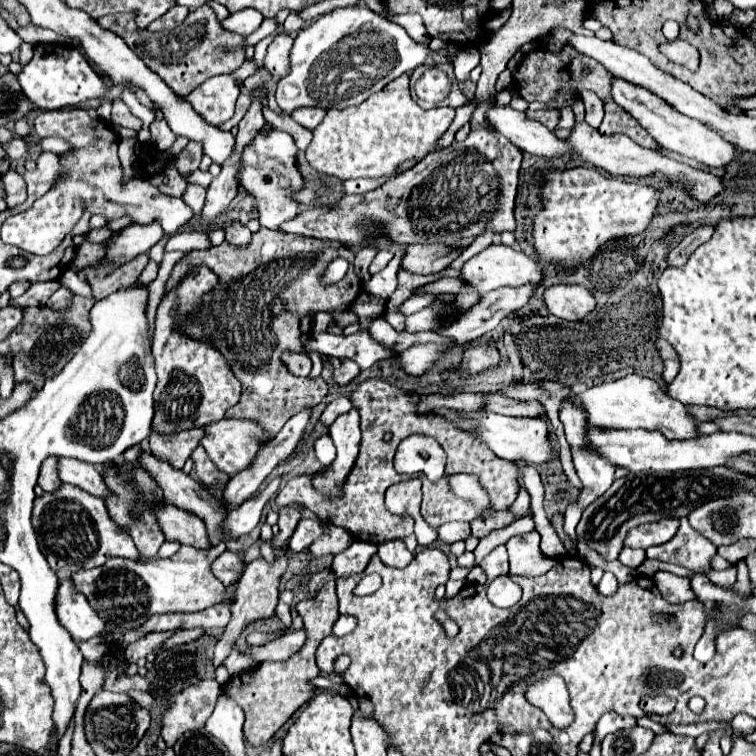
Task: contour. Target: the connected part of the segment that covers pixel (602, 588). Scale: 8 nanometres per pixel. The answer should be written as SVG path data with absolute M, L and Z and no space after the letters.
M605 573L603 579L599 581L597 589L599 589L599 593L603 593L603 595L611 595L611 593L615 593L615 589L617 589L617 579L611 579L611 573Z

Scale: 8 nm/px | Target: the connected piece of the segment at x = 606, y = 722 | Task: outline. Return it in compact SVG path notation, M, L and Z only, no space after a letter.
M607 713L599 719L595 731L593 731L593 743L601 743L601 739L607 735L607 733L615 733L615 731L621 731L621 729L629 729L629 727L635 727L637 721L633 717L621 717L621 715L615 715L615 713Z

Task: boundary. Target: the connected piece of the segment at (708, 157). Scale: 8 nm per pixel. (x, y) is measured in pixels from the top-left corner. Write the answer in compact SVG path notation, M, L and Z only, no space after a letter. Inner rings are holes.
M613 79L611 85L611 97L613 101L625 109L633 119L637 119L637 123L659 143L659 147L675 151L683 157L695 159L707 167L723 167L727 165L733 157L735 157L735 147L731 143L727 143L725 139L721 139L715 131L711 131L709 127L705 127L701 121L693 121L691 117L675 111L671 105L667 105L663 99L659 99L657 95L653 95L651 91L623 81L623 79Z

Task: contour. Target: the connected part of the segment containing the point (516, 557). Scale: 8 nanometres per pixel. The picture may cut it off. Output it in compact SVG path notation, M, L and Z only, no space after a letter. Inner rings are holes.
M537 531L519 535L519 537L511 537L505 543L505 547L509 551L509 563L511 563L513 575L537 577L537 575L547 573L557 563L555 559L549 559L541 553Z

